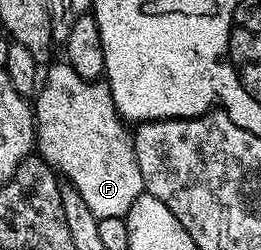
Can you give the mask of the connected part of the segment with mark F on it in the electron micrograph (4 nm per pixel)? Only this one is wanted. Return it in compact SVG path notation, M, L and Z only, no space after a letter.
M54 61L45 68L44 78L37 88L32 106L38 138L37 154L48 166L54 168L67 184L75 187L76 192L80 193L88 209L98 220L110 217L125 219L132 208L132 203L140 197L144 188L131 132L112 101L110 88L105 82L80 77L80 73L76 73L76 69L72 69L65 61L59 61L59 63Z

